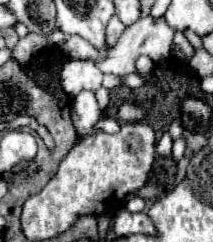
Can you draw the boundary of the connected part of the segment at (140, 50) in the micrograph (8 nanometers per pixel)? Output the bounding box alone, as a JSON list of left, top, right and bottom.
[97,16,177,76]

